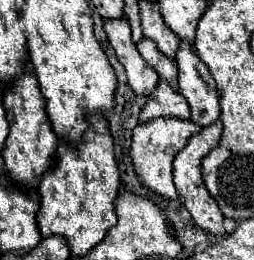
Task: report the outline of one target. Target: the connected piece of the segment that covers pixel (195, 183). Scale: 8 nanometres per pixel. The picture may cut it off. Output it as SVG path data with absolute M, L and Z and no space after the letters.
M221 120L213 122L209 128L201 128L189 142L187 146L177 154L175 162L173 162L173 176L175 176L175 186L177 186L177 192L179 196L185 200L185 208L191 212L195 224L199 224L203 230L211 232L211 234L223 234L225 228L223 228L223 214L217 206L217 202L209 196L207 188L205 188L205 182L201 178L201 160L205 156L205 152L213 150L219 142L219 136L221 136L221 130L223 130L223 124Z

